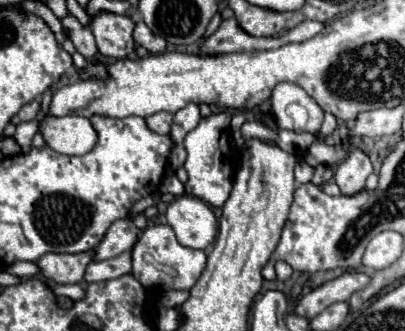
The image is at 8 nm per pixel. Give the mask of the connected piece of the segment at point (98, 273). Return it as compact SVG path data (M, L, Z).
M124 252L112 260L102 260L102 262L90 262L86 272L84 272L84 282L94 284L94 282L104 282L112 280L118 276L124 276L132 270L130 262L130 252Z

